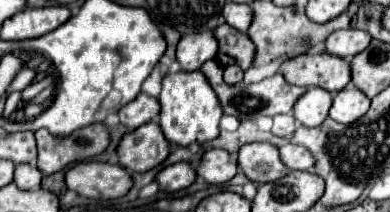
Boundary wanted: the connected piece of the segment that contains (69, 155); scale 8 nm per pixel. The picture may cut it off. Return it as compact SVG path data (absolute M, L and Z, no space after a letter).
M91 123L75 129L67 137L57 137L47 129L39 129L35 131L35 141L39 149L37 167L41 173L51 175L71 163L83 163L101 155L109 147L111 137L105 123Z

